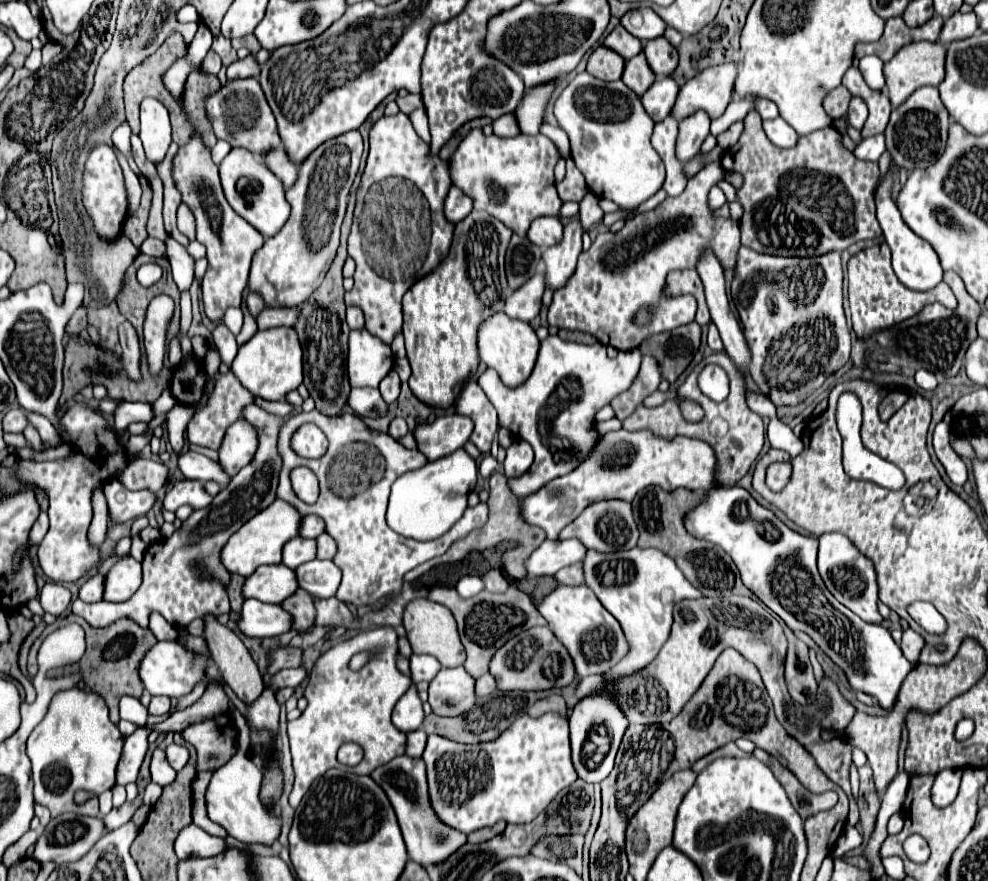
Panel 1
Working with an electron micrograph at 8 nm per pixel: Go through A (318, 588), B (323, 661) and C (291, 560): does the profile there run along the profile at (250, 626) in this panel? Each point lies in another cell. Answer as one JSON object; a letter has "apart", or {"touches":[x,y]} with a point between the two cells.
{"A":"apart","B":"apart","C":"apart"}

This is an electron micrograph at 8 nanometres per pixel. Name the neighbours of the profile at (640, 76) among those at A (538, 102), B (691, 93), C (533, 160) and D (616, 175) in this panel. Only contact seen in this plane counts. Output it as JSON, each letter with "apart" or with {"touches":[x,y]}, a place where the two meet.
{"A":"apart","B":"apart","C":"apart","D":{"touches":[630,88]}}

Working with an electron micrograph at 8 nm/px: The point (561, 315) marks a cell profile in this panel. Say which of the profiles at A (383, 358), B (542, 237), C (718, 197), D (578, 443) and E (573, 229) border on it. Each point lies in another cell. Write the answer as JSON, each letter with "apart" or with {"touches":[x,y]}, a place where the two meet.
{"A":"apart","B":"apart","C":{"touches":[707,199]},"D":{"touches":[629,350]},"E":{"touches":[571,275]}}

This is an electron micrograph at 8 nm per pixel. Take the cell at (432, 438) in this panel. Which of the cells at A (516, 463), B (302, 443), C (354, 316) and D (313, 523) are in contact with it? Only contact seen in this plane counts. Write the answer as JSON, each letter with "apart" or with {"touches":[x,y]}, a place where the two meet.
{"A":"apart","B":"apart","C":"apart","D":"apart"}

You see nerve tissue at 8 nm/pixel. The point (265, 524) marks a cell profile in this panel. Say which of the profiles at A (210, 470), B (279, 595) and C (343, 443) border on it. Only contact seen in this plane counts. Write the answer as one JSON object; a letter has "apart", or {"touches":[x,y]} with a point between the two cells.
{"A":"apart","B":{"touches":[260,566]},"C":{"touches":[291,505]}}

